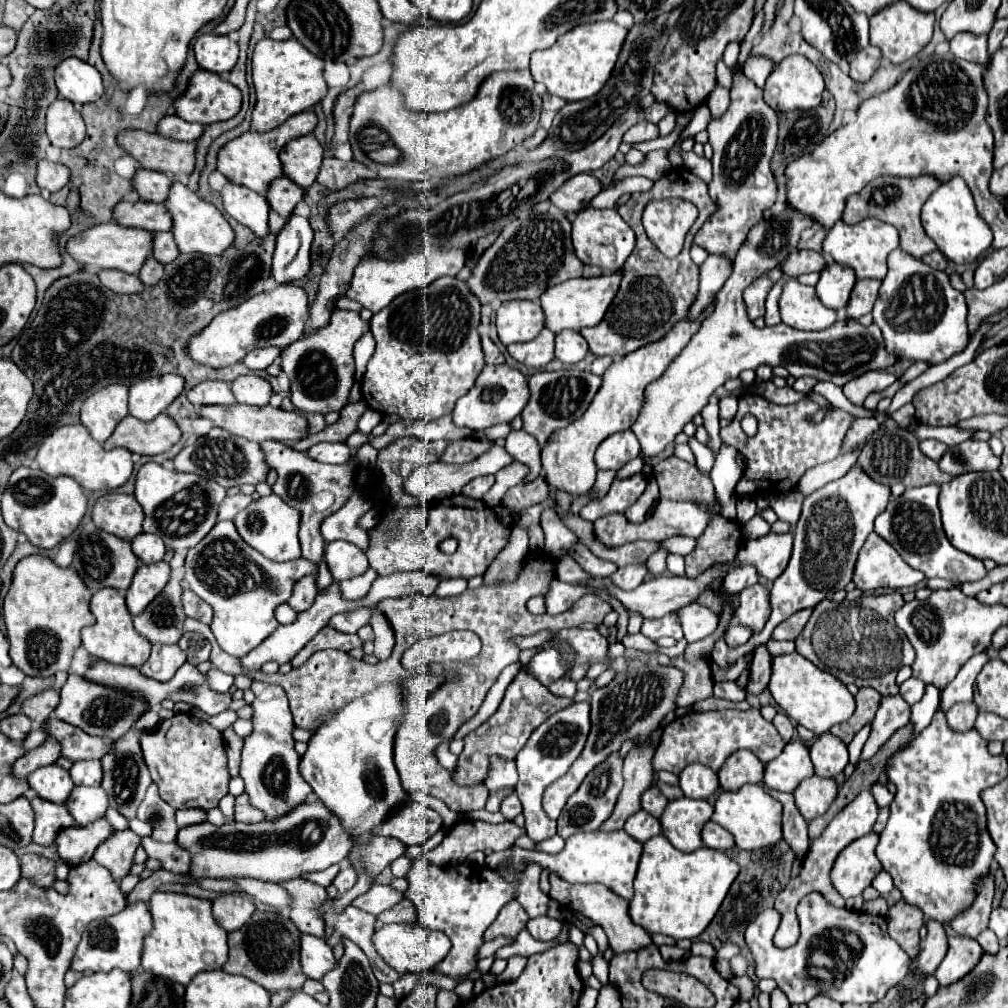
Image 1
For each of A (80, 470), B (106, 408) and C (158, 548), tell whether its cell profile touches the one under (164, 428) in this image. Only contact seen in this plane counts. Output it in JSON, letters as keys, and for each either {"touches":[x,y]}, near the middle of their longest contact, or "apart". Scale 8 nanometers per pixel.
{"A":{"touches":[117,447]},"B":{"touches":[115,427]},"C":"apart"}

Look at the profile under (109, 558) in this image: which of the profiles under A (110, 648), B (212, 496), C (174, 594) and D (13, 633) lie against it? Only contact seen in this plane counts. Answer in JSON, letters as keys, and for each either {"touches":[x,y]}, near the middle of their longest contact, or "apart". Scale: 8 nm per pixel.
{"A":{"touches":[108,587]},"B":"apart","C":"apart","D":{"touches":[81,579]}}

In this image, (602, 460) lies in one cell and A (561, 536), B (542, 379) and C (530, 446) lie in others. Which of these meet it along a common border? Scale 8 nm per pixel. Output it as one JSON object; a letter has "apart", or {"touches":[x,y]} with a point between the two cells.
{"A":"apart","B":"apart","C":"apart"}

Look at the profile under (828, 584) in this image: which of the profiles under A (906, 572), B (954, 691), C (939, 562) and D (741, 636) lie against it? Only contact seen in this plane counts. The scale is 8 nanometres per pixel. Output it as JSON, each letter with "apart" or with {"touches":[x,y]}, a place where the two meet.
{"A":{"touches":[858,554]},"B":"apart","C":{"touches":[880,513]},"D":{"touches":[737,645]}}

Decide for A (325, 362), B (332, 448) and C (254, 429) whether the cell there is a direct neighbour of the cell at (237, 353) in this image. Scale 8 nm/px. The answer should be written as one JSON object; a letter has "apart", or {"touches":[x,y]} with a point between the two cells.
{"A":{"touches":[294,341]},"B":"apart","C":"apart"}

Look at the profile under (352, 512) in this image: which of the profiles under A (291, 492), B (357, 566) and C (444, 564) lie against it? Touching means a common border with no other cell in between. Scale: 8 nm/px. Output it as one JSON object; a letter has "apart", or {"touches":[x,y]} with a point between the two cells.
{"A":{"touches":[333,513]},"B":{"touches":[349,542]},"C":{"touches":[369,541]}}

